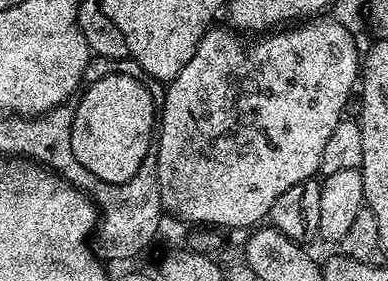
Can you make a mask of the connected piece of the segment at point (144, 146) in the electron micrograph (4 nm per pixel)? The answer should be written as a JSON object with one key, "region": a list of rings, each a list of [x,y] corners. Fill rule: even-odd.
{"region":[[[108,72],[108,74],[103,75],[101,78],[97,79],[86,91],[86,88],[82,91],[83,96],[80,98],[75,110],[72,111],[71,119],[71,129],[68,131],[70,136],[70,157],[74,157],[76,162],[83,168],[85,168],[96,181],[105,183],[125,183],[129,179],[132,179],[136,175],[138,168],[143,162],[148,159],[152,140],[155,134],[155,129],[157,126],[157,103],[152,98],[148,88],[134,77],[125,75],[123,73]]]}

